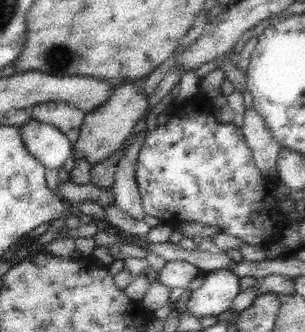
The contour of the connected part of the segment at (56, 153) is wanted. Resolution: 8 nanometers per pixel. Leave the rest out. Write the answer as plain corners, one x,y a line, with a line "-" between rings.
31,120
21,128
21,137
30,155
49,170
63,167
74,151
71,141
50,123

